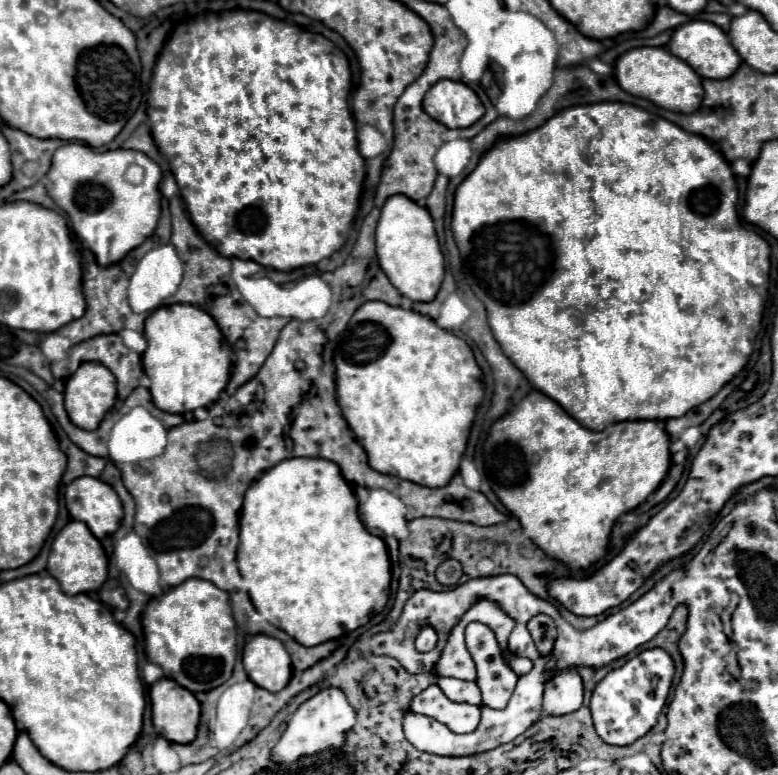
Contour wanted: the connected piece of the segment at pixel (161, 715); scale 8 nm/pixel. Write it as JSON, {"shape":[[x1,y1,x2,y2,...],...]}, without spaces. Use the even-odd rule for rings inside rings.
{"shape":[[162,678,150,686,150,704,156,734,176,744,190,744,196,738,200,702,190,690]]}

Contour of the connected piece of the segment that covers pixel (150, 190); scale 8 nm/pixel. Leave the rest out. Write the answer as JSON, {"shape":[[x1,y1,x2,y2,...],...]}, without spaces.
{"shape":[[80,142,62,144,52,156,46,178,52,182,48,196,68,214,74,234,86,242,88,250,102,266,122,260,122,256,140,246,158,224,158,182,162,170,144,152,124,148,98,152]]}

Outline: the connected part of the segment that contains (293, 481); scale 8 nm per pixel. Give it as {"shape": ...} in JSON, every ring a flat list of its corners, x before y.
{"shape":[[324,458,282,460,246,490,236,560,260,616,302,646,318,646,368,624,372,611,381,611,382,603,387,603,390,594,390,558,386,544,362,526,352,488,342,478,340,468]]}

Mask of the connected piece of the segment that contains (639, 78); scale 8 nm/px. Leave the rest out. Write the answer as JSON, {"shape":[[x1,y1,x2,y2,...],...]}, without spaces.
{"shape":[[634,48,622,54,616,60,616,80,620,88,632,96,646,98,660,108,680,114,696,112,704,98,702,78,688,64,682,64,682,60,664,48]]}

